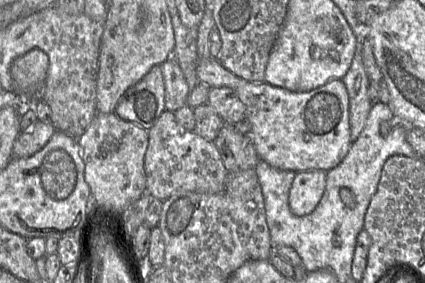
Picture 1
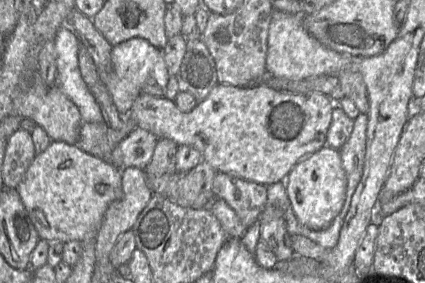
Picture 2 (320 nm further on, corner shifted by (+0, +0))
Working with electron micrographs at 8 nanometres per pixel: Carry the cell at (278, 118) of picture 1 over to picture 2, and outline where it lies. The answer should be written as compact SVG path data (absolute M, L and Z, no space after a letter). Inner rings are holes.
M218 83L208 94L208 96L189 113L180 111L174 101L166 97L155 97L146 93L141 93L133 102L127 117L131 118L136 126L153 133L158 139L170 139L181 145L189 145L197 149L203 160L209 163L217 172L226 173L232 176L242 178L247 181L256 182L263 185L276 183L283 178L287 178L291 169L303 158L317 152L326 145L327 132L332 121L332 112L335 103L323 93L310 92L310 93L291 93L286 91L279 91L265 84L253 84L246 87L236 87L229 84Z

